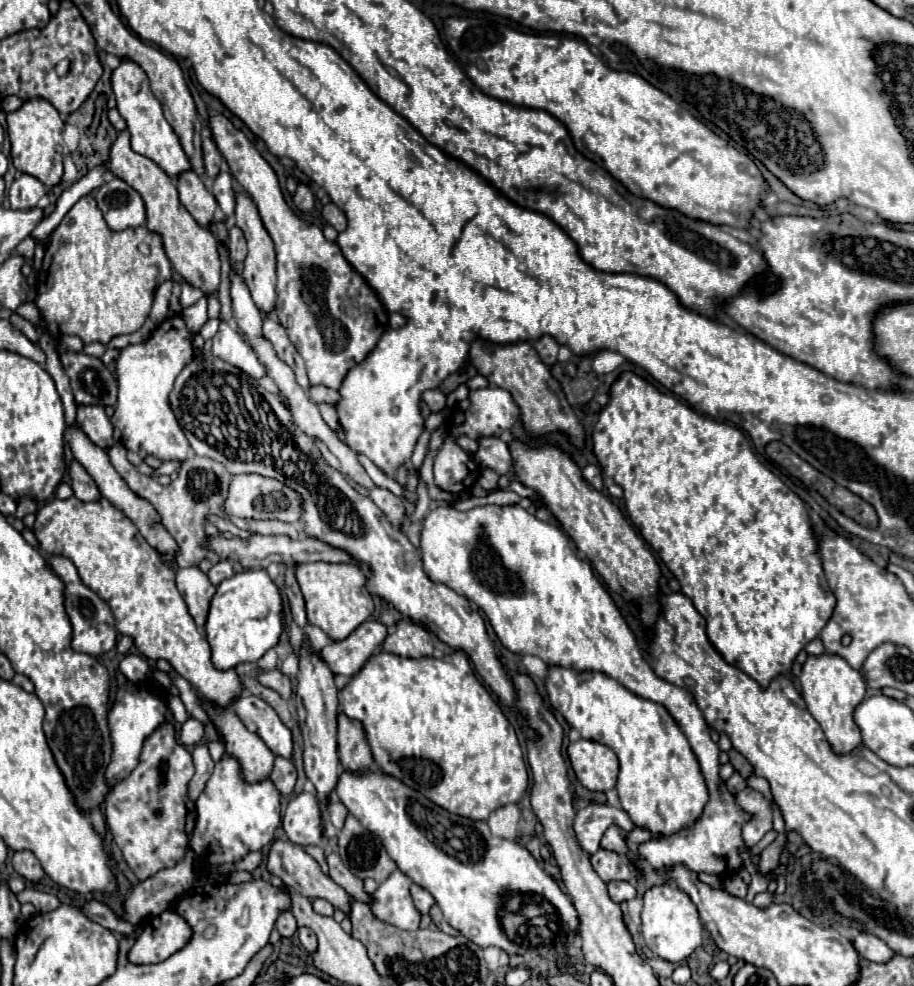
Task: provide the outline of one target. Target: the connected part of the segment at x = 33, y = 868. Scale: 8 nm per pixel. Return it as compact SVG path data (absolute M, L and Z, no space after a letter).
M22 850L22 852L14 852L12 856L12 864L14 864L14 870L24 876L26 880L30 882L40 882L42 876L44 876L44 870L40 866L40 862L36 860L36 856L28 850Z

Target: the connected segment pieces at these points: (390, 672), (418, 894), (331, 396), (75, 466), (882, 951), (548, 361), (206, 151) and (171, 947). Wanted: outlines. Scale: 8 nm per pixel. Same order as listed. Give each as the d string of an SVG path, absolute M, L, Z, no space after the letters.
M376 652L374 656L368 658L368 662L362 666L362 670L358 674L354 674L350 678L350 682L340 690L340 700L342 700L342 712L350 718L350 720L358 720L366 732L366 740L368 746L372 750L372 758L374 764L378 768L378 772L384 772L388 776L396 776L396 780L400 780L402 784L408 784L410 788L416 788L420 794L428 796L428 800L432 800L434 804L438 804L440 808L458 814L458 816L466 816L472 820L486 820L490 812L494 812L500 806L518 802L522 798L522 794L528 788L528 772L526 766L522 762L522 750L516 738L516 732L512 728L512 724L508 722L508 718L504 716L502 708L498 702L494 702L494 698L490 696L490 692L478 682L476 674L470 668L470 662L466 658L464 652L452 652L444 658L402 658L398 654L390 654L390 652Z
M412 884L410 886L410 894L412 894L412 900L414 900L414 906L418 908L420 914L428 914L430 908L434 906L434 898L430 892L426 892L422 886L418 884Z
M312 386L310 396L314 402L328 402L328 404L336 404L340 400L340 394L326 386Z
M72 462L68 472L70 472L70 478L72 478L74 496L76 496L78 500L92 502L92 500L100 500L100 498L102 498L98 486L94 484L94 480L88 476L88 472L86 472L78 462Z
M860 932L852 942L854 942L856 952L872 962L888 962L894 954L892 948L886 946L886 942L882 942L880 938L876 938L868 932Z
M542 336L540 340L534 342L534 348L538 352L538 356L544 360L546 366L554 366L556 364L556 356L558 356L558 342L552 336Z
M210 138L202 140L202 156L204 156L206 176L214 178L214 176L220 172L220 168L222 168L222 154L220 154L220 150L216 148L214 140L210 140Z
M166 910L148 920L148 924L142 924L128 958L134 964L156 964L184 948L190 938L192 926L178 912Z

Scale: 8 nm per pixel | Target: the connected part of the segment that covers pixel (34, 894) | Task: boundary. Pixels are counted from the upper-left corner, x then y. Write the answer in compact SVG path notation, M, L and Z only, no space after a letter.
M24 888L22 892L16 894L16 898L18 898L20 904L24 904L24 902L34 904L34 908L36 908L38 912L52 912L54 908L60 906L60 902L58 902L56 896L38 892L38 890L34 890L34 888Z

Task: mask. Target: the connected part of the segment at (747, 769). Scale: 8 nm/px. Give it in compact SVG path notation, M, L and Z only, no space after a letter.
M730 750L728 752L728 756L730 756L730 764L732 764L732 768L736 770L736 772L740 772L740 776L750 776L752 774L752 766L746 762L746 758L740 754L740 752L736 752L736 750Z

